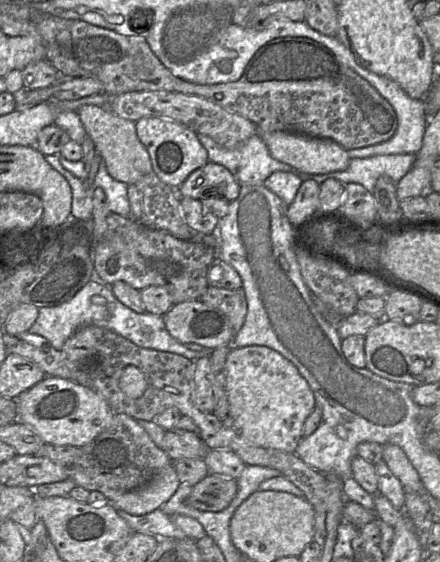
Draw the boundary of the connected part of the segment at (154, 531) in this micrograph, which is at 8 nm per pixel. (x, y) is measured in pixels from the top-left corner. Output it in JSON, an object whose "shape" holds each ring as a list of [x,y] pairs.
{"shape":[[[156,509],[141,516],[129,516],[124,511],[116,511],[128,523],[133,533],[149,534],[157,538],[172,538],[175,540],[188,538],[161,509]]]}

